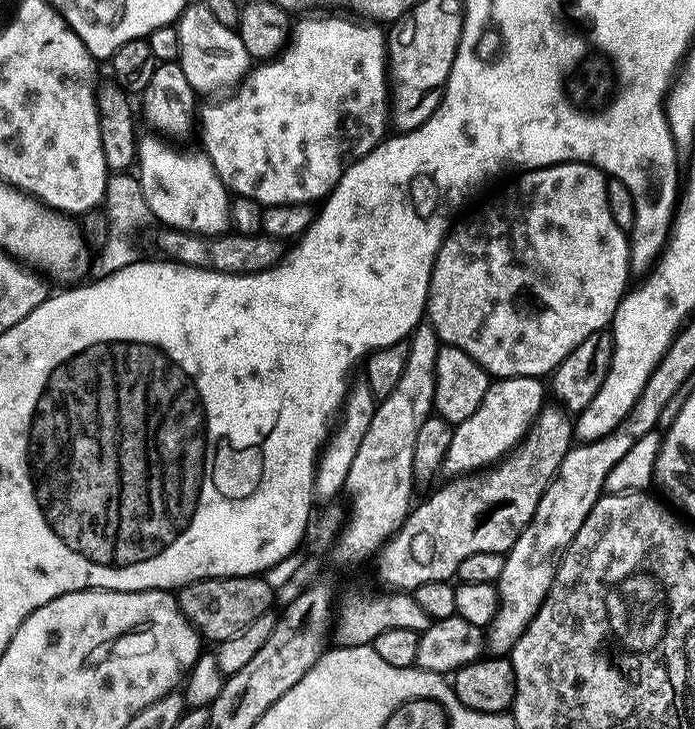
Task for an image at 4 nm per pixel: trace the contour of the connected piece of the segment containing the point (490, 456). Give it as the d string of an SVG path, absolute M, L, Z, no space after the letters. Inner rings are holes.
M506 376L489 383L486 398L482 398L478 410L474 410L474 414L470 414L470 418L466 418L466 422L455 425L446 461L447 471L452 471L452 474L471 474L477 470L483 470L507 456L524 439L528 427L532 425L532 421L544 407L546 403L544 392L546 396L545 381L535 376Z

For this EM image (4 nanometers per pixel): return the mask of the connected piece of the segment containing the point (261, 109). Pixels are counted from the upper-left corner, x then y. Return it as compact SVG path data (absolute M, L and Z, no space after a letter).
M332 14L329 20L304 20L300 25L297 26L296 32L294 28L294 35L291 37L290 45L287 47L287 50L283 53L283 56L278 59L274 58L269 62L260 62L255 65L249 71L248 75L244 78L243 82L239 85L238 91L235 94L237 96L229 95L227 98L229 100L224 100L221 104L212 104L208 109L201 111L198 116L198 124L204 127L204 148L203 151L206 153L208 157L208 161L214 166L214 170L220 176L220 181L224 183L224 187L231 190L235 193L236 196L245 196L246 198L250 198L251 200L257 200L261 206L271 206L271 205L287 205L287 204L312 204L313 202L320 202L327 197L328 193L335 188L341 178L344 176L344 169L348 167L349 164L352 163L353 160L360 160L366 153L372 151L373 148L376 147L377 144L380 143L381 140L385 139L386 131L384 132L384 124L389 123L390 120L390 88L386 83L386 36L385 33L380 33L376 26L365 26L363 23L357 22L352 18L344 18L348 20L339 20L339 15Z

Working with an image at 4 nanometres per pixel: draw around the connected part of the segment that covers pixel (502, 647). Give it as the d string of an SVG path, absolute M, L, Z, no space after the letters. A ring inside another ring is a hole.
M647 381L642 394L634 402L632 411L609 436L591 442L580 442L569 448L566 458L562 458L562 466L556 472L556 477L542 494L538 510L534 510L534 518L522 529L514 546L504 556L502 574L498 581L499 604L486 629L486 648L492 651L489 653L511 653L512 647L548 597L560 557L570 546L574 534L582 530L582 522L586 522L590 510L604 492L604 479L608 477L608 472L626 456L630 446L634 446L638 438L659 425L661 414L662 406L658 406L656 398L652 396L650 381Z

